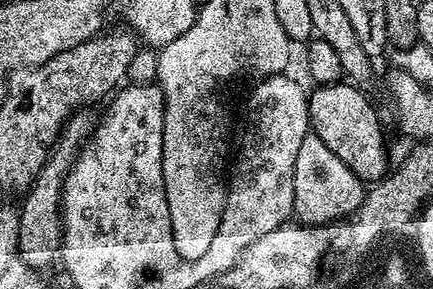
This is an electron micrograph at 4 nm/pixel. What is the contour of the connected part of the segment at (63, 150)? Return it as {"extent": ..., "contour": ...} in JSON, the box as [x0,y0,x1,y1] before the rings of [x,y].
{"extent":[18,113,96,269],"contour":[[[75,113],[62,128],[53,151],[40,173],[34,178],[34,184],[25,192],[26,200],[20,203],[18,216],[20,217],[20,245],[18,253],[20,258],[35,269],[46,269],[50,262],[55,262],[56,252],[62,242],[62,183],[70,166],[80,154],[80,148],[91,138],[96,126],[95,116],[84,115],[88,113]]]}

